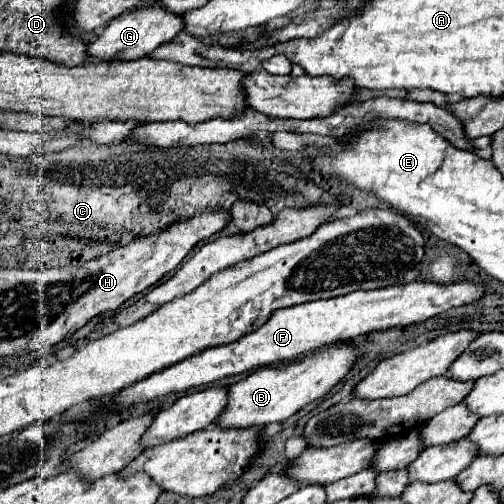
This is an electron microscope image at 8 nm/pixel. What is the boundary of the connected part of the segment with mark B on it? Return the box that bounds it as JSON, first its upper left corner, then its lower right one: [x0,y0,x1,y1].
[217,345,361,427]

